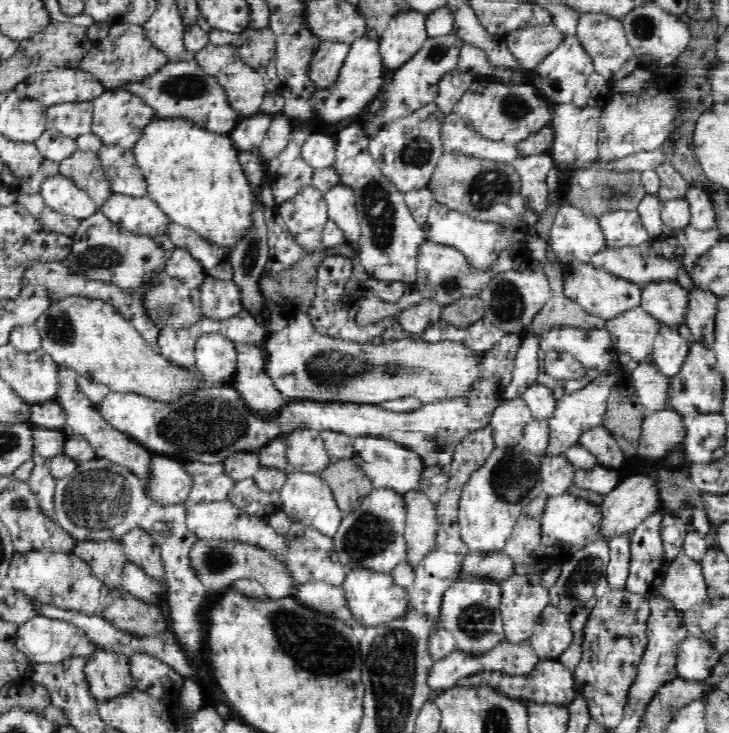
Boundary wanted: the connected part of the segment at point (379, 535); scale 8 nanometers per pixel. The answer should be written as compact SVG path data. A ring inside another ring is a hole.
M374 489L354 511L343 515L333 546L341 563L349 571L370 569L390 573L400 563L407 561L405 531L406 507L401 495L386 489Z

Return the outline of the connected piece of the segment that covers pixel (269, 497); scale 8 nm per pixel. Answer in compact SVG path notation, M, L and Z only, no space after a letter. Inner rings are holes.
M253 478L236 483L228 492L226 501L238 507L239 512L246 513L264 525L269 525L270 518L279 510L278 493L260 493L258 487L254 487Z

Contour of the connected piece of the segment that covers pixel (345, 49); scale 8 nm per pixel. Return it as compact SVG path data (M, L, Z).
M318 40L308 62L306 78L315 85L330 84L338 75L339 69L349 52L348 41Z

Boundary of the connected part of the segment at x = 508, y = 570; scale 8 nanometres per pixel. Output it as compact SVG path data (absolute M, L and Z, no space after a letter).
M469 552L461 562L459 575L488 577L491 582L498 582L512 576L513 562L503 552L494 555L478 555Z

